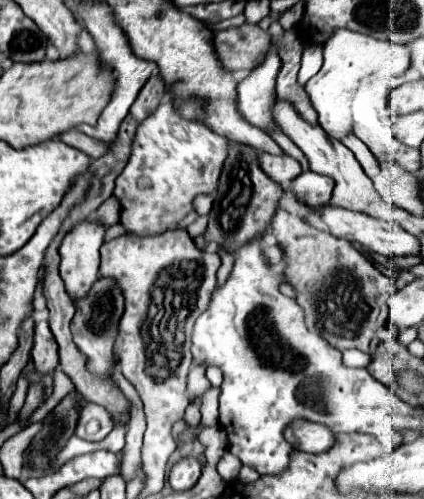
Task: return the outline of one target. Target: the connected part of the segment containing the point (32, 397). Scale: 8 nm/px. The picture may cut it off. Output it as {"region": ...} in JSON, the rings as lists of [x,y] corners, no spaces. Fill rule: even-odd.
{"region":[[[33,384],[33,386],[29,386],[25,406],[23,406],[21,412],[19,412],[19,420],[29,418],[29,414],[31,414],[31,412],[41,404],[41,402],[43,402],[43,398],[41,398],[41,384]]]}

